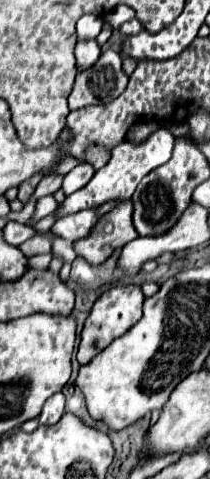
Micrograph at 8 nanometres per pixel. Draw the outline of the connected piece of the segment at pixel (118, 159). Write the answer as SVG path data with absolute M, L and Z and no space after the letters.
M160 127L157 131L153 131L143 143L133 143L133 141L123 141L119 143L113 153L111 153L111 159L105 167L101 167L93 179L79 191L75 191L73 195L69 195L57 209L57 219L59 217L65 217L65 215L71 215L71 213L77 213L77 211L83 211L83 209L91 209L91 207L99 207L107 201L127 201L131 199L135 187L139 185L139 181L151 173L153 169L157 169L159 165L167 163L171 159L172 151L174 147L174 137L167 131L167 129Z

